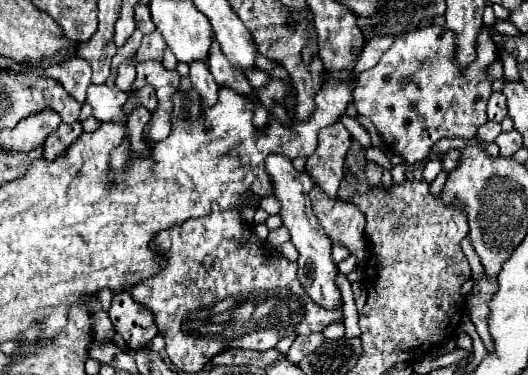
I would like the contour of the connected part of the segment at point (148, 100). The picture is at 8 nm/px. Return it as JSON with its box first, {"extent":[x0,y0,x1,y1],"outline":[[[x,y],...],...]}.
{"extent":[121,87,157,115],"outline":[[[143,87],[143,89],[135,91],[135,93],[131,95],[131,99],[127,99],[127,103],[121,107],[121,111],[123,111],[125,115],[129,115],[129,113],[135,111],[137,107],[145,107],[145,109],[149,109],[149,111],[155,111],[155,107],[157,107],[157,95],[155,95],[153,87]]]}

